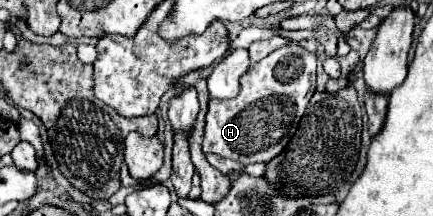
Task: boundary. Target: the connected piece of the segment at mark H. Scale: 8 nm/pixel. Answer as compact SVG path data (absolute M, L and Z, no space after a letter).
M297 43L275 49L259 63L251 63L249 71L241 77L237 99L209 101L203 153L215 153L241 165L267 163L279 155L293 137L293 131L297 131L297 123L315 91L315 69L317 57Z

